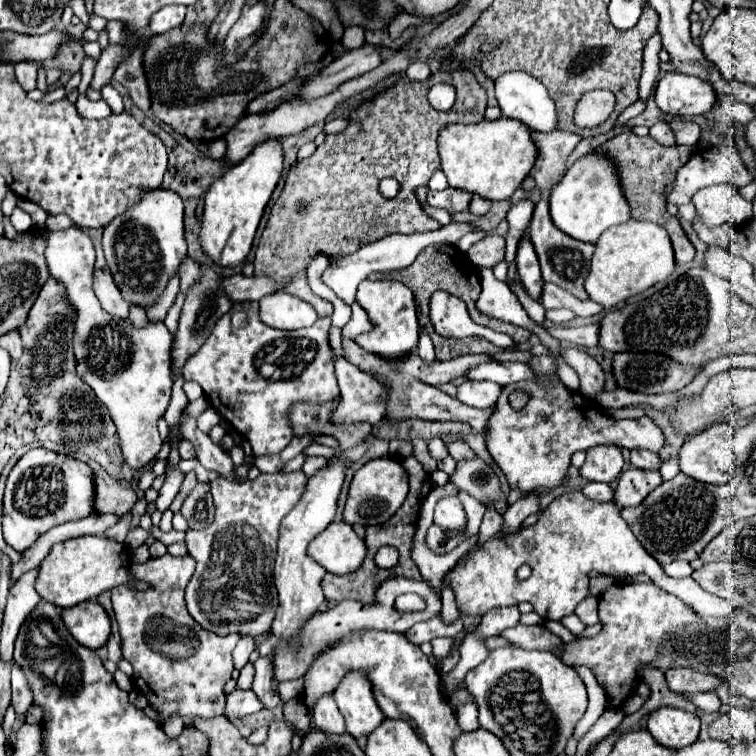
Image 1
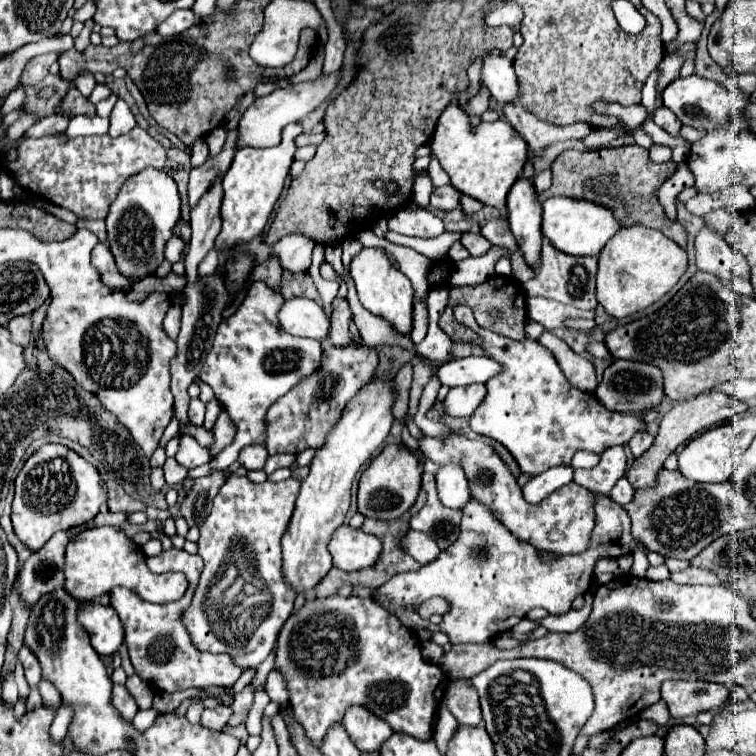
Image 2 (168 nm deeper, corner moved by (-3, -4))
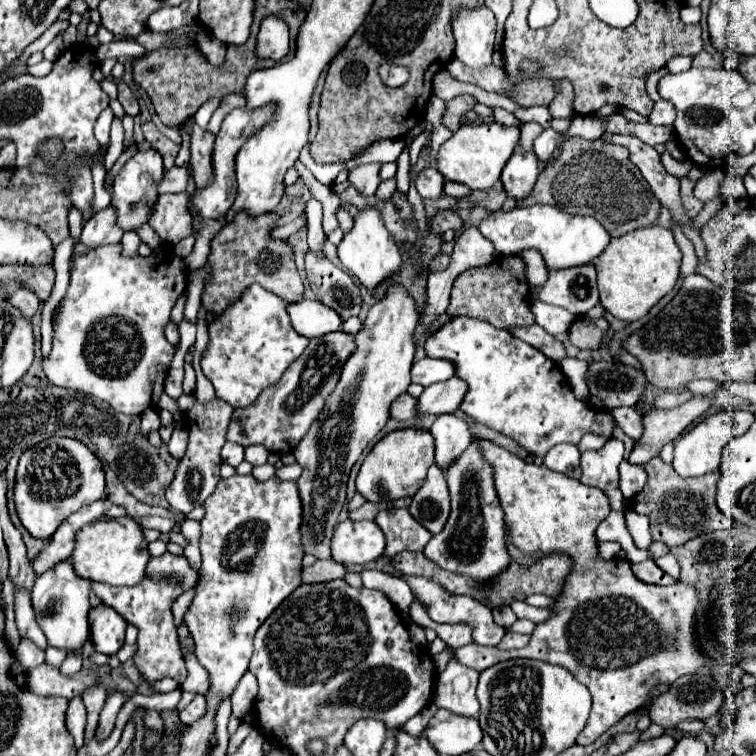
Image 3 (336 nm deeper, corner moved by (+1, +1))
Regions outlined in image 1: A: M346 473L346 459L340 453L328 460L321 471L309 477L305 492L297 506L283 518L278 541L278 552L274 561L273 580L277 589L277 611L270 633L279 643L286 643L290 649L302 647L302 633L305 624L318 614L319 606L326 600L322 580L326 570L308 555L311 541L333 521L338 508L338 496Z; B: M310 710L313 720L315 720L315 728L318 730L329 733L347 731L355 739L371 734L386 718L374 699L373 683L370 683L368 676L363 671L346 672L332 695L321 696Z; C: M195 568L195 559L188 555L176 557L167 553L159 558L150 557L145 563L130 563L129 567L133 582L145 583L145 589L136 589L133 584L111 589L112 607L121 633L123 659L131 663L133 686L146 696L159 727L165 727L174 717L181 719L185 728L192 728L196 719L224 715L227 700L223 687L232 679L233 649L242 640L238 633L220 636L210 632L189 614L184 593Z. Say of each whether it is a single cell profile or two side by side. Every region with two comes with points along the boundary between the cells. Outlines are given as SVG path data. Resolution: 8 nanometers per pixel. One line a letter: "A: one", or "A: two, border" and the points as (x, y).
A: one
B: two, border (332, 694), (338, 711), (344, 720), (346, 730)
C: one

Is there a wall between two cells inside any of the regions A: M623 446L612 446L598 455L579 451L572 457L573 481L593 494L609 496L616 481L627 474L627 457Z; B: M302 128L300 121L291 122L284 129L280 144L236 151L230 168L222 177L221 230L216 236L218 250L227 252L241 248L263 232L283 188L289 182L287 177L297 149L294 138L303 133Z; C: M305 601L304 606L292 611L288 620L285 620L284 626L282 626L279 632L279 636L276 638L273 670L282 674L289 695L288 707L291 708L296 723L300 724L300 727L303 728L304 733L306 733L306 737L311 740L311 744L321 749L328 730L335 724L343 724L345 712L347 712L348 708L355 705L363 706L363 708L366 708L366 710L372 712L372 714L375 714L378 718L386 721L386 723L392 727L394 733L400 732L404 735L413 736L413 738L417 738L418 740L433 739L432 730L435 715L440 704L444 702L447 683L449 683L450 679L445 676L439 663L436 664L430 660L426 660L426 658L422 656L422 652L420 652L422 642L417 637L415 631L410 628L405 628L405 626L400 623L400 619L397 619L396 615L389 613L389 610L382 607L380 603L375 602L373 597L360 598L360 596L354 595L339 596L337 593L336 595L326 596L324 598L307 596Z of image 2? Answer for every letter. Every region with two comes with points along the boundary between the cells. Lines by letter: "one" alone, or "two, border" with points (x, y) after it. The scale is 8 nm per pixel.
A: two, border (601, 455), (594, 467), (575, 469)
B: one
C: one

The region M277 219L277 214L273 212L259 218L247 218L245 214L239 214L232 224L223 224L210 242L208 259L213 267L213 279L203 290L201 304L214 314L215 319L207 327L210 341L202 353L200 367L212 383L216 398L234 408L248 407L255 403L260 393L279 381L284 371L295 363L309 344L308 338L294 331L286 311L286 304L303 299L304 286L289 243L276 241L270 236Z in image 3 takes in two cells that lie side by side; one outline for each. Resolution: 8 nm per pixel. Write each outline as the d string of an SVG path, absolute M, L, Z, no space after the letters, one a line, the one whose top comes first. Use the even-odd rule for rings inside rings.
M273 212L259 218L247 218L245 214L239 214L235 222L230 225L223 224L214 235L208 258L213 267L213 279L205 286L201 295L201 304L208 312L217 316L254 283L278 295L287 304L303 299L303 281L298 274L291 246L284 240L276 241L270 236L277 219L277 214Z
M254 283L208 324L210 341L202 353L200 367L212 383L217 399L234 408L251 406L308 347L309 339L294 331L286 304L278 295Z

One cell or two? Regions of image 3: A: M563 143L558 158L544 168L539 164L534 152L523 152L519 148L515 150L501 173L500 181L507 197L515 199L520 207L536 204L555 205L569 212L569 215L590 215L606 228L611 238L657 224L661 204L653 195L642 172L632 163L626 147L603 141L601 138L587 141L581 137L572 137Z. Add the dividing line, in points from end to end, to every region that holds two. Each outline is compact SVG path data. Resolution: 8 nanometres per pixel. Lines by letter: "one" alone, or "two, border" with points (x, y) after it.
A: two, border (542, 167), (537, 174), (531, 192), (526, 198), (517, 202)

